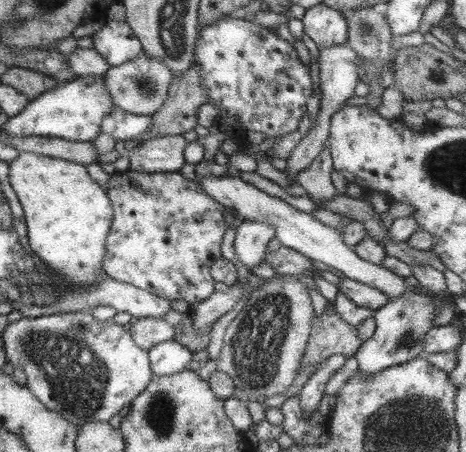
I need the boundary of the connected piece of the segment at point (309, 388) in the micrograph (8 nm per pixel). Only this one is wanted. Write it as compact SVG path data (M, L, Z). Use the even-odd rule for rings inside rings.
M333 355L326 363L317 366L316 372L309 378L302 388L299 401L305 414L317 410L322 397L325 395L326 385L330 378L346 364L348 358L343 355Z

